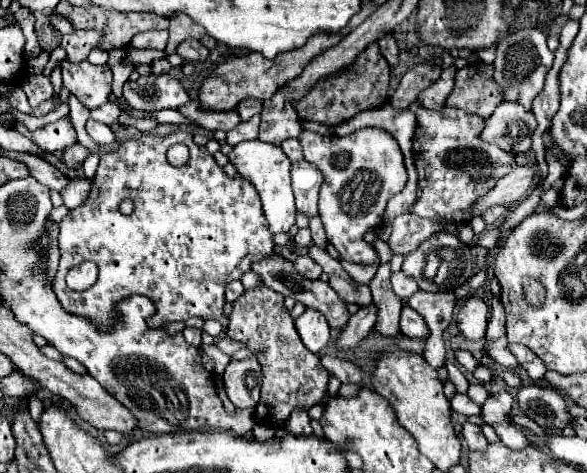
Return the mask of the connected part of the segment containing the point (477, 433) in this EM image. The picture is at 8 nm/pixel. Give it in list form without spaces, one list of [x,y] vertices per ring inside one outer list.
[[[464,423],[462,437],[464,437],[464,443],[466,443],[468,449],[472,449],[472,451],[480,451],[480,453],[486,453],[486,449],[488,449],[488,439],[484,437],[484,433],[482,433],[482,429],[480,429],[478,425]]]

